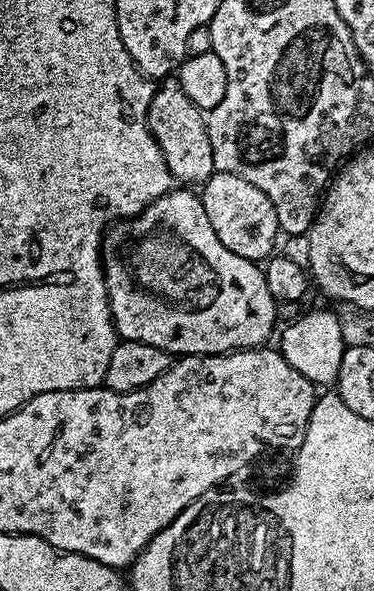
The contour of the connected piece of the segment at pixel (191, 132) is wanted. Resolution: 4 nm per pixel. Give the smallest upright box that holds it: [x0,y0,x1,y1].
[148,79,215,183]

